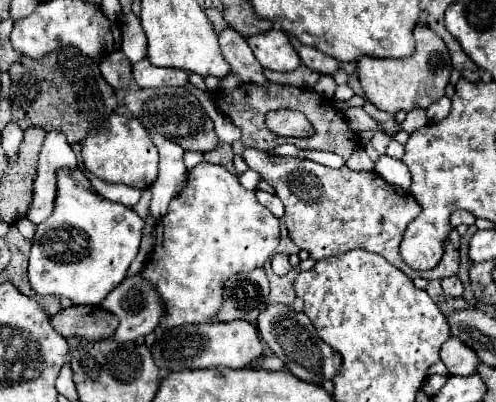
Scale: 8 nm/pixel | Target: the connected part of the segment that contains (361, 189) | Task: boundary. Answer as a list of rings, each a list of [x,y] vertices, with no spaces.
[[[247,148],[243,152],[243,160],[247,162],[247,166],[255,172],[259,172],[265,182],[269,182],[275,188],[275,194],[281,198],[283,206],[285,206],[285,224],[289,230],[291,240],[309,252],[309,258],[313,258],[315,262],[323,260],[323,258],[337,258],[339,254],[347,254],[347,250],[355,250],[355,248],[363,248],[367,252],[375,252],[381,254],[387,262],[391,262],[393,266],[397,266],[399,270],[403,270],[409,278],[425,278],[425,280],[441,280],[447,276],[457,276],[459,272],[459,252],[457,248],[447,242],[445,246],[445,254],[441,258],[441,262],[427,272],[417,272],[411,270],[411,266],[407,266],[399,254],[399,242],[405,234],[407,224],[419,216],[421,206],[415,202],[415,198],[409,192],[403,192],[391,184],[387,184],[381,176],[377,176],[375,172],[355,172],[349,168],[325,168],[323,164],[317,164],[313,160],[305,160],[305,158],[295,158],[295,156],[269,156],[269,152],[263,150],[253,150]]]

